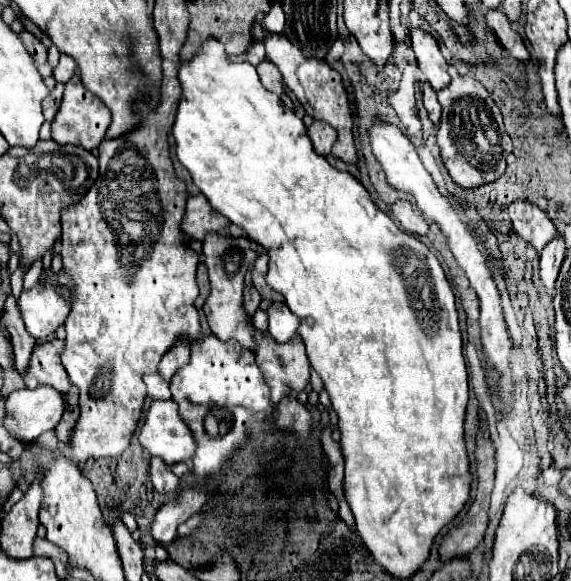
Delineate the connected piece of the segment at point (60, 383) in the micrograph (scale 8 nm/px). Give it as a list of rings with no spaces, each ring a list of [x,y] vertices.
[[[52,338],[48,342],[40,342],[34,346],[28,370],[26,370],[26,374],[22,374],[24,384],[28,388],[48,384],[60,392],[68,392],[70,378],[60,362],[62,348],[64,348],[64,342],[58,338]]]

